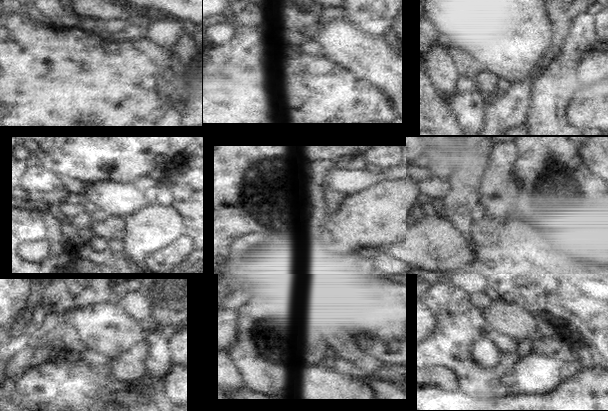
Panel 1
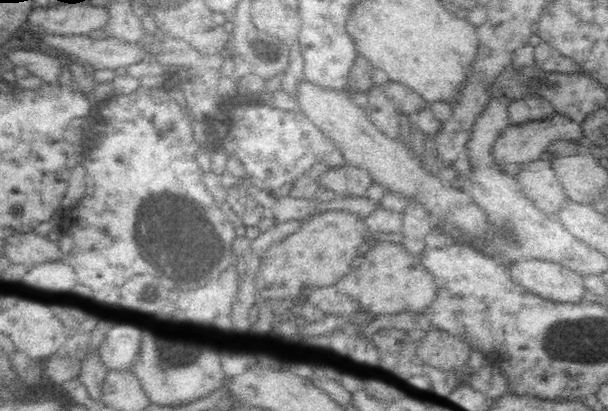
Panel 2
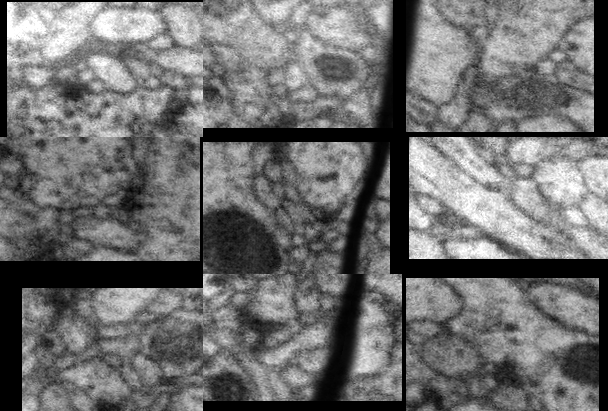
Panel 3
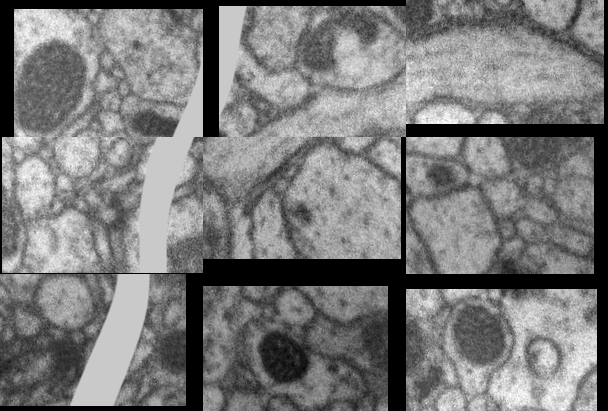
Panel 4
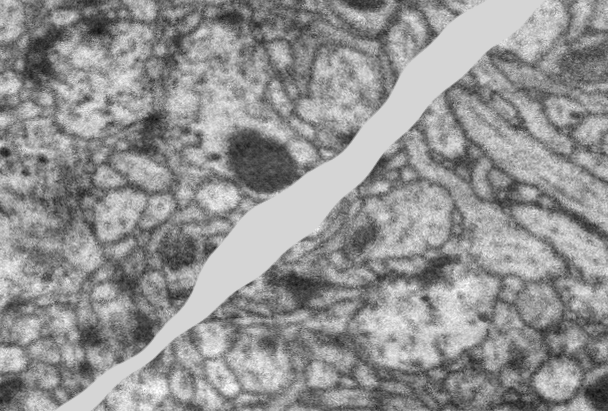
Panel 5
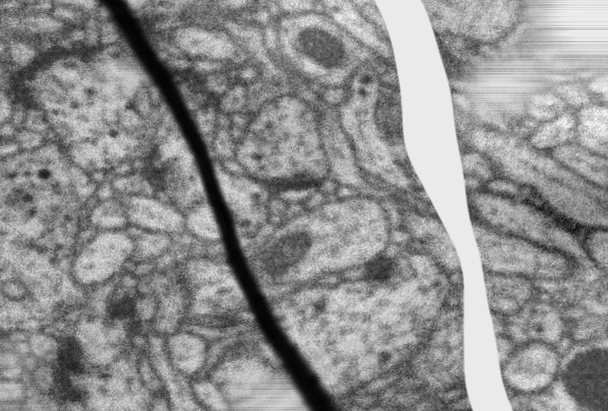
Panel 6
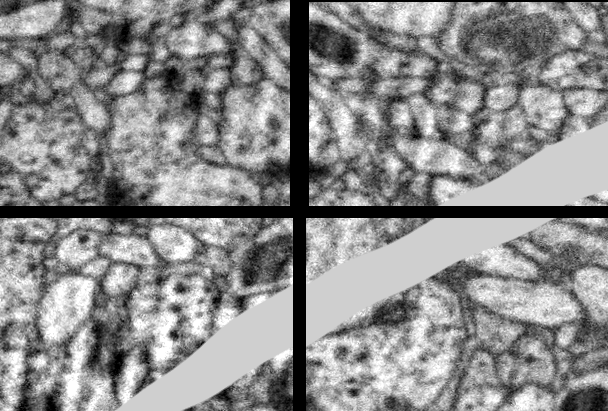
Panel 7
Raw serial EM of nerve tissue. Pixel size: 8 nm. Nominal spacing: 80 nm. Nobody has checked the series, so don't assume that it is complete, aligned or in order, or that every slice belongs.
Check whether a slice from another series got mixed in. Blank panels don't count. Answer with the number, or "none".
4

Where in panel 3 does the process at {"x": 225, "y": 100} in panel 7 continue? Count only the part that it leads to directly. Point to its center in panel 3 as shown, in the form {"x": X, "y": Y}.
{"x": 327, "y": 169}

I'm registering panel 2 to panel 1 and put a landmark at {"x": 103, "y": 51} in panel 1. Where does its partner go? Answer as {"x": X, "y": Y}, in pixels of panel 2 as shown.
{"x": 15, "y": 99}

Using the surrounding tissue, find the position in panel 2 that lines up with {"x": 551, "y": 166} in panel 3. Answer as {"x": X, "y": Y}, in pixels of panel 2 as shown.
{"x": 523, "y": 165}

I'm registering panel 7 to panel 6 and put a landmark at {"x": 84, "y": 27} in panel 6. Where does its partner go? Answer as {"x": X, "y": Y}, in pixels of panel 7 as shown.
{"x": 31, "y": 72}

